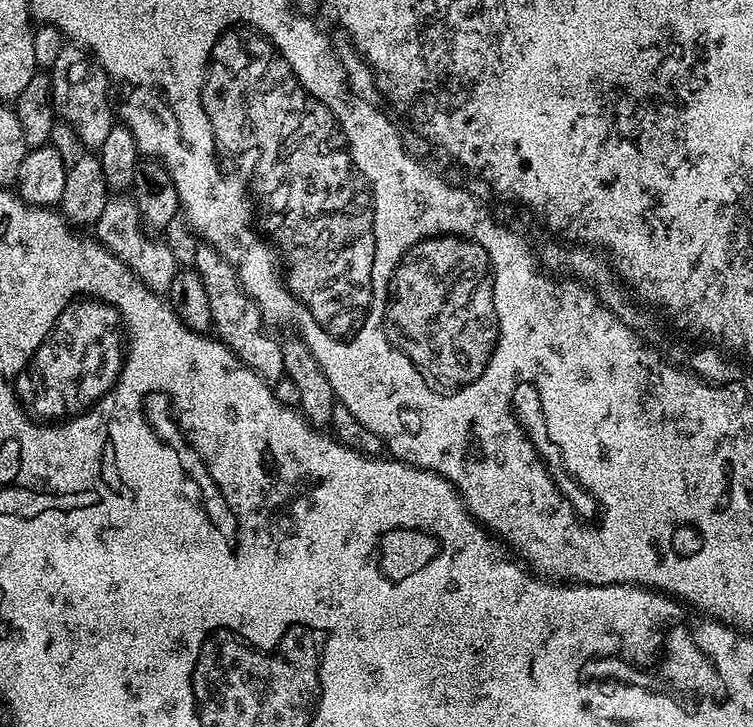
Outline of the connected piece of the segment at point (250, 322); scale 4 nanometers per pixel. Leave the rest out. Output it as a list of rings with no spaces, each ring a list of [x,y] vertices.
[[[200,246],[192,267],[202,278],[202,286],[206,289],[212,328],[217,339],[227,345],[244,365],[258,373],[266,384],[273,386],[284,376],[281,343],[266,332],[266,321],[260,307],[240,284],[237,265],[227,260],[219,247]]]

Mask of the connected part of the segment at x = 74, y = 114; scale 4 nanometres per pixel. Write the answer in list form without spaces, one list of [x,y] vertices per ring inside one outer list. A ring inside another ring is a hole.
[[[62,51],[50,69],[52,78],[52,105],[57,117],[72,127],[85,147],[98,150],[106,142],[114,127],[112,104],[108,101],[110,76],[107,71],[87,51]]]

